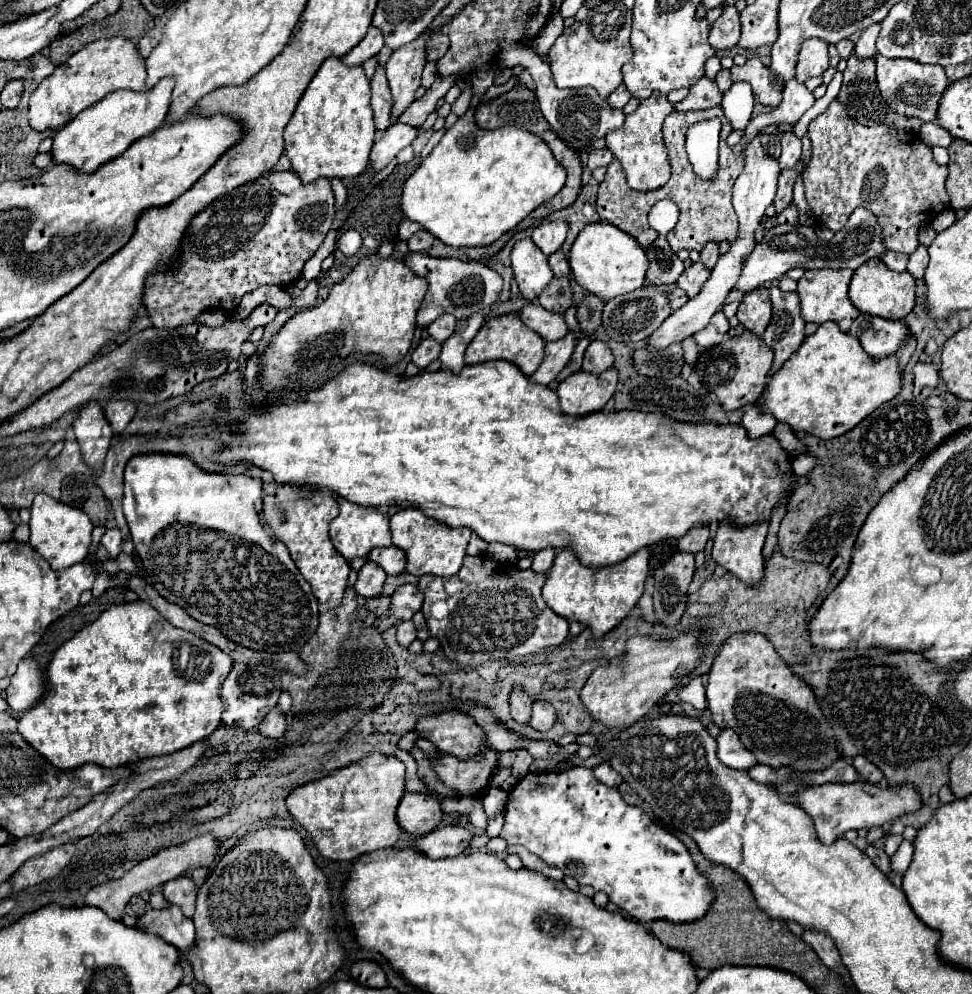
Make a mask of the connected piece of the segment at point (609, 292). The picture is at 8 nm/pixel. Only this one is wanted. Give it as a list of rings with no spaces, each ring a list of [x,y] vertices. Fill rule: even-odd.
[[[605,221],[587,225],[579,233],[579,237],[575,239],[575,243],[571,247],[569,265],[571,265],[571,271],[577,279],[577,283],[583,289],[587,289],[591,295],[597,295],[605,301],[643,287],[645,273],[649,269],[649,261],[647,261],[643,247],[629,233],[625,233]]]

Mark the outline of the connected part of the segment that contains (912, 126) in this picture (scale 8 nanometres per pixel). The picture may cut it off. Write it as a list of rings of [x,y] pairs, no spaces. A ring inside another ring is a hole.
[[[855,51],[847,59],[847,69],[843,73],[843,87],[841,87],[837,99],[847,105],[849,113],[853,117],[857,117],[861,125],[881,125],[881,123],[885,123],[885,125],[893,125],[893,127],[899,127],[899,129],[905,129],[905,131],[919,131],[921,125],[923,125],[923,121],[903,117],[903,115],[891,111],[887,107],[887,103],[881,99],[881,93],[879,93],[879,87],[877,87],[877,81],[875,81],[875,59],[857,59]]]

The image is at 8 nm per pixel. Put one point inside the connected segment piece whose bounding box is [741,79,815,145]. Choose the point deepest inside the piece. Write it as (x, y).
(797, 98)

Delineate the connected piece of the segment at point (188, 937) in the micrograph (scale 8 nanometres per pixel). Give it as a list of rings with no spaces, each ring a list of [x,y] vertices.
[[[175,905],[163,911],[155,909],[149,909],[149,913],[145,911],[137,927],[147,933],[159,935],[161,939],[169,941],[183,953],[187,953],[195,945],[195,925],[191,919],[185,919],[179,907]]]

